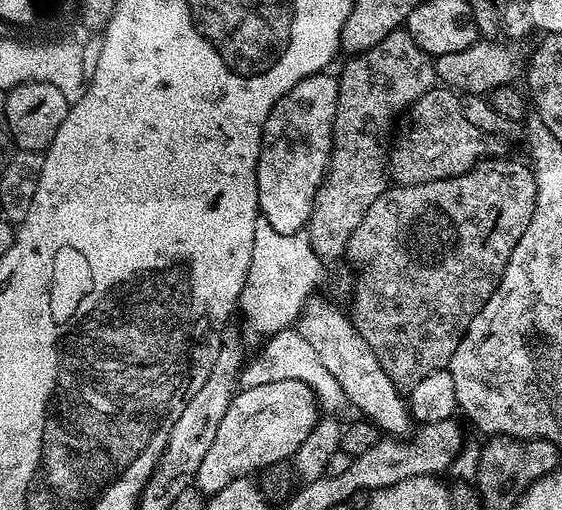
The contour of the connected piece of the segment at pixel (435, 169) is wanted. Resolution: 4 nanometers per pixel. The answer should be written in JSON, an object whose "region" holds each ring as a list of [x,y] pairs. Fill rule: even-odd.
{"region":[[[448,87],[430,89],[411,106],[409,115],[405,134],[387,157],[388,172],[397,185],[422,185],[458,177],[486,156],[486,138],[475,123],[463,116],[463,107],[454,90]]]}

